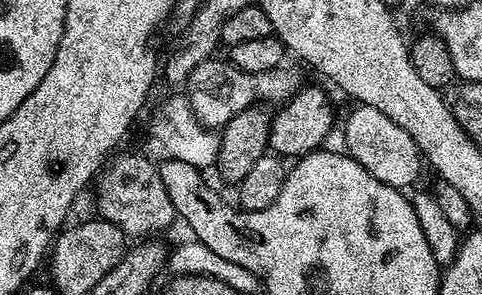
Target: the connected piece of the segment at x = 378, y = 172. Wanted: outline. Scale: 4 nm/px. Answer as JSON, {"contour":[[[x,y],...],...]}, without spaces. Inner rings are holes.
{"contour":[[[358,105],[350,113],[346,121],[345,152],[355,157],[364,168],[380,183],[388,183],[394,189],[409,190],[409,185],[418,177],[418,172],[424,169],[422,154],[418,152],[416,143],[404,127],[396,127],[388,115],[376,111],[376,107]]]}

